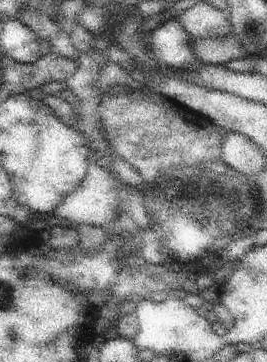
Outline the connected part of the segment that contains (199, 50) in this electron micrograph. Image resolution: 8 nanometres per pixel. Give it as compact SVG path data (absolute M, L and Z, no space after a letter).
M232 36L215 37L208 40L193 39L192 49L201 62L210 64L226 64L232 59L247 56L245 48Z

